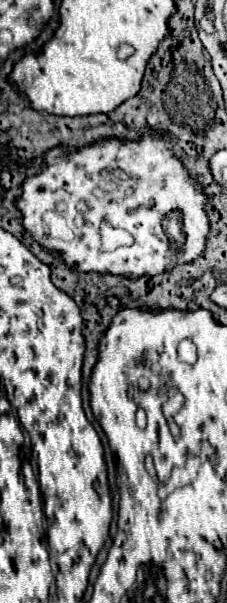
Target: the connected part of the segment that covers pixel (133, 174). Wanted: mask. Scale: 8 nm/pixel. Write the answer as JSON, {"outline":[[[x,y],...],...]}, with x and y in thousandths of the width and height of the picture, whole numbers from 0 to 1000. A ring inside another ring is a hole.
{"outline":[[[643,221],[626,234],[432,234],[405,244],[370,244],[352,250],[308,254],[291,244],[247,244],[211,250],[203,257],[203,277],[176,290],[123,294],[97,303],[97,327],[79,330],[79,343],[106,353],[106,380],[203,413],[256,416],[291,439],[335,443],[344,449],[432,449],[432,453],[502,453],[546,459],[617,459],[617,456],[687,456],[714,449],[740,449],[767,443],[775,433],[837,436],[855,433],[907,406],[907,393],[925,383],[916,357],[907,357],[907,323],[890,320],[890,310],[846,300],[828,284],[811,280],[802,267],[749,254],[749,234],[731,234],[705,224]],[[749,350],[802,350],[811,383],[819,383],[819,403],[758,416],[740,406],[740,393],[714,383],[714,360]],[[194,353],[256,353],[291,363],[291,396],[229,393],[220,373],[194,367]],[[476,367],[493,376],[529,376],[564,386],[581,386],[590,403],[573,410],[520,410],[502,416],[449,416],[449,393],[441,393],[441,370]]]}

